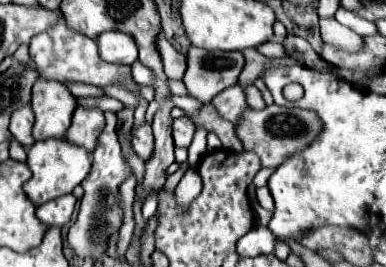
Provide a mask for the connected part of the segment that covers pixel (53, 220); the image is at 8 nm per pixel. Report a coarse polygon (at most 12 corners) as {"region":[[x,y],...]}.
{"region":[[57,197],[37,207],[37,217],[47,227],[71,221],[77,199]]}

